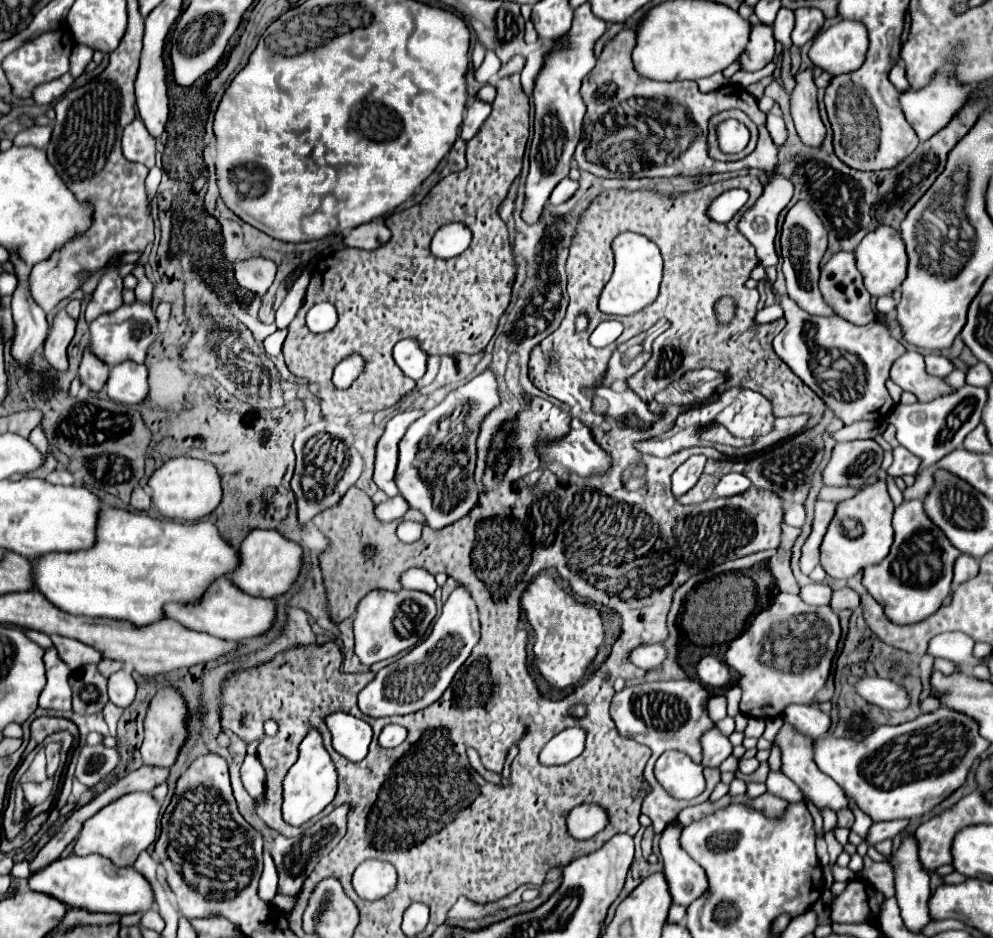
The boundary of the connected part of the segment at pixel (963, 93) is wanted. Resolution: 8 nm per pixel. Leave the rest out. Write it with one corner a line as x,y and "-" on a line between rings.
940,74
936,80
932,80
930,86
922,88
922,90
908,90
900,94
900,104
904,110
904,116
908,118
908,122
912,124
912,128
916,130
918,138
924,142
928,140
934,132
938,132
940,128
944,128
944,124
950,122
950,118
960,110
960,106
964,104
964,100
970,96
970,88
968,86
958,86
956,82
950,80
950,76

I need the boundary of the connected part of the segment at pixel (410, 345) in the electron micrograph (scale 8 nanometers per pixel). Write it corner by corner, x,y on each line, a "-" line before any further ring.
404,338
394,346
394,360
412,380
420,380
426,372
428,354
420,348
416,338

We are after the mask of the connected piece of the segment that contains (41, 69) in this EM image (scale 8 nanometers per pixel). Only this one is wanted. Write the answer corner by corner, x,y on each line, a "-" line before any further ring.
58,28
58,30
52,30
52,32
44,32
28,42
24,42
18,50
14,50
8,58
4,58
2,62
2,68
6,72
6,78
10,80
12,84
12,90
14,90
14,96
18,98
28,98
30,92
38,86
38,84
44,84
44,82
52,82
56,78
60,78
62,74
68,72
68,60
70,60
70,54
72,54
72,48
74,48
74,40
70,36
70,30
68,28

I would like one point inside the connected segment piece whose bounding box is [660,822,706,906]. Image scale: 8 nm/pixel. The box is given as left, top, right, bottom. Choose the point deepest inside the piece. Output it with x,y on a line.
686,879

